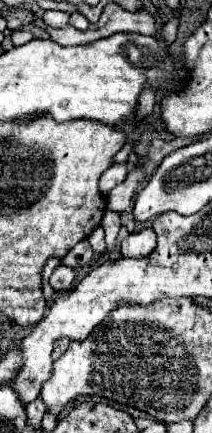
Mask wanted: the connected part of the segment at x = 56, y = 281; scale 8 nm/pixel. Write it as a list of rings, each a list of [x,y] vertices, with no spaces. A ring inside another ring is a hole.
[[[60,265],[60,267],[54,269],[54,273],[52,273],[52,277],[50,277],[50,285],[52,285],[54,291],[58,291],[58,293],[60,293],[60,291],[68,291],[70,285],[74,283],[74,277],[76,277],[74,269]]]

